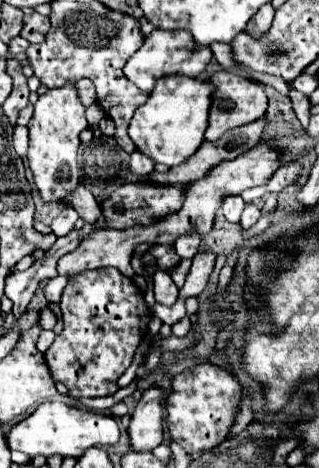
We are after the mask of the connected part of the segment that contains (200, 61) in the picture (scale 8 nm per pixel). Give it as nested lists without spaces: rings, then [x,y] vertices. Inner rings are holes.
[[[153,30],[143,46],[129,58],[129,62],[125,64],[123,68],[123,74],[127,76],[127,80],[131,80],[141,92],[149,94],[155,86],[155,82],[161,78],[161,76],[169,76],[169,74],[185,74],[189,78],[197,78],[209,64],[211,60],[211,50],[197,50],[197,54],[189,54],[189,34],[173,34],[173,32],[167,32],[167,30]]]

